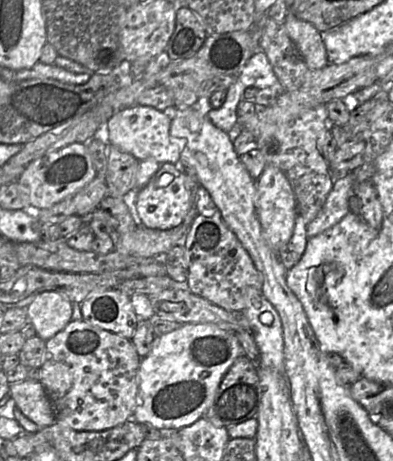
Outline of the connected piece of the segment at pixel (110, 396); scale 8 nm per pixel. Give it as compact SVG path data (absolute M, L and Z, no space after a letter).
M71 320L62 331L46 341L46 358L41 367L40 382L53 404L56 422L78 431L103 431L132 419L137 402L140 361L130 339L84 320Z

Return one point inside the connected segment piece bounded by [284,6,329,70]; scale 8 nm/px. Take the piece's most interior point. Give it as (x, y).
(309, 41)

